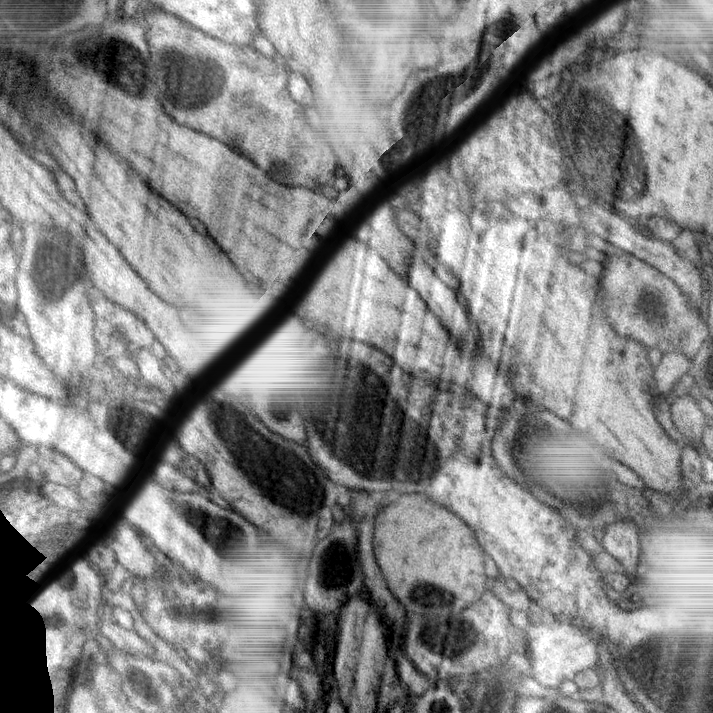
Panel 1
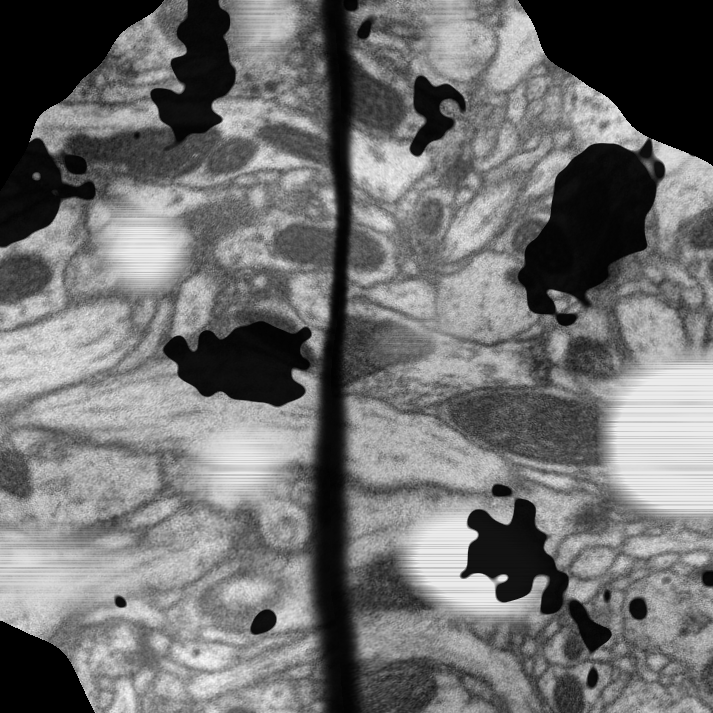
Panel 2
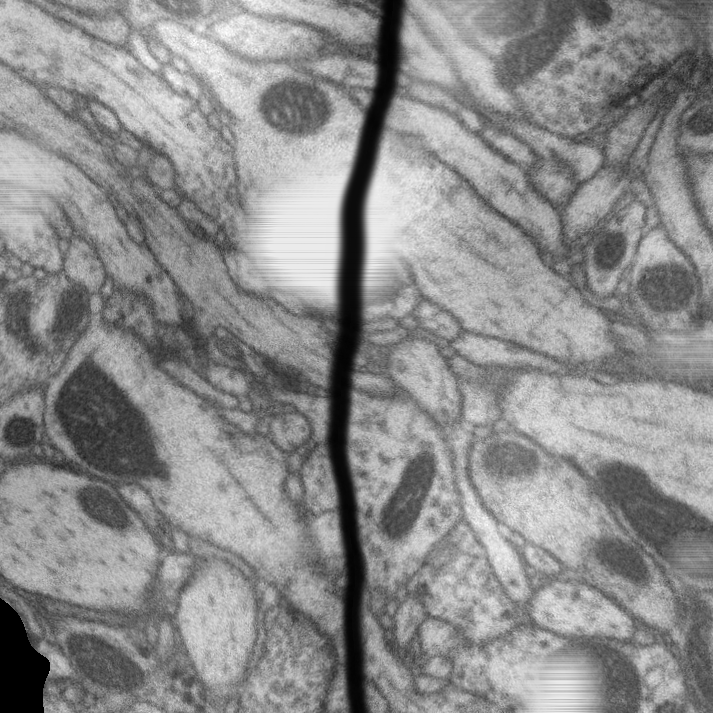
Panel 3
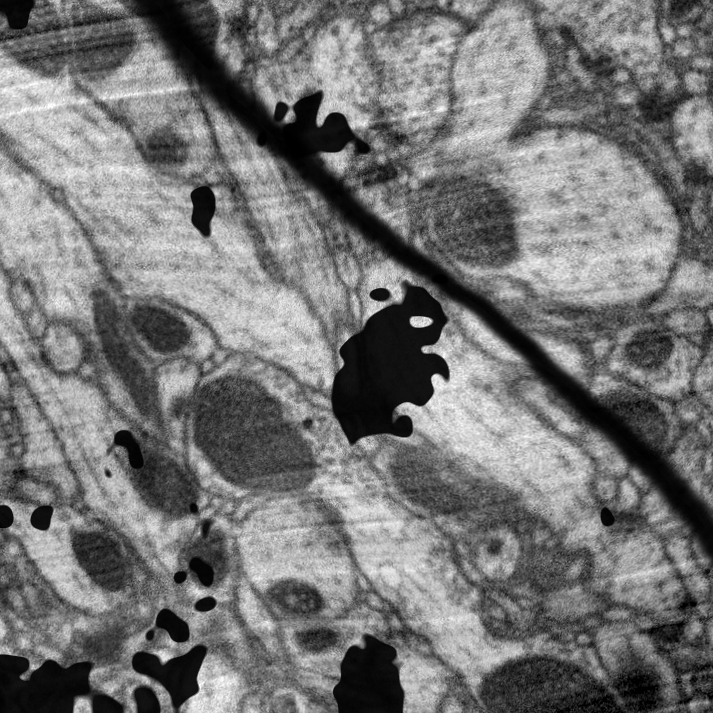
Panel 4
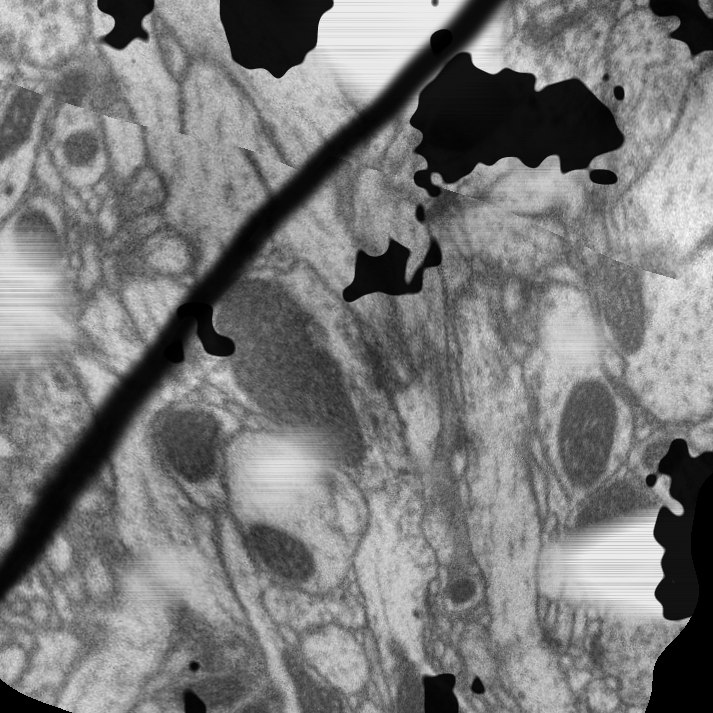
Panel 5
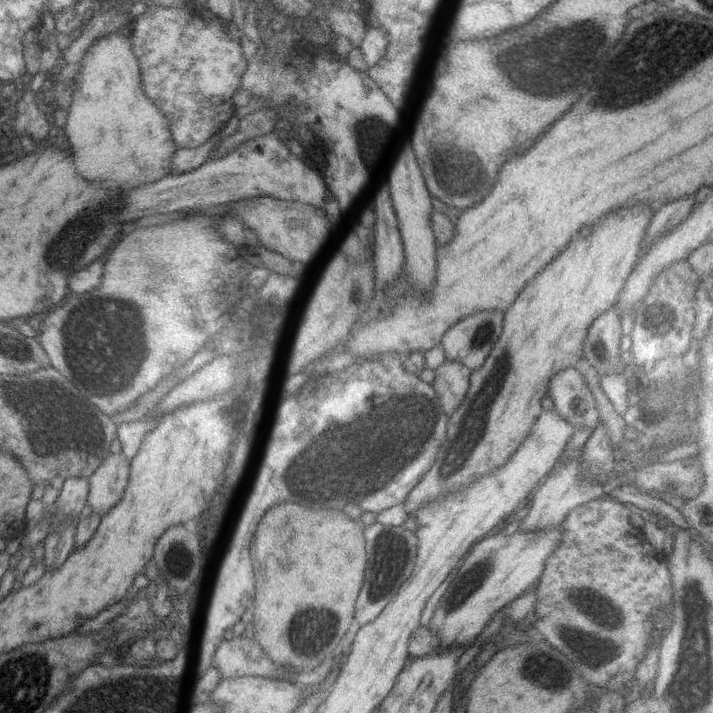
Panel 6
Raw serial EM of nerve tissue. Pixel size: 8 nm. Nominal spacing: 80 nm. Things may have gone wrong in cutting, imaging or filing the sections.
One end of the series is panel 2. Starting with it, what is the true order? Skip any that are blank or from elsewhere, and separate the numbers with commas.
2, 1, 4, 5, 6, 3

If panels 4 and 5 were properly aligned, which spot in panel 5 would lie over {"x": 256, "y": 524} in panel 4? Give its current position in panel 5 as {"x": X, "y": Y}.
{"x": 257, "y": 448}

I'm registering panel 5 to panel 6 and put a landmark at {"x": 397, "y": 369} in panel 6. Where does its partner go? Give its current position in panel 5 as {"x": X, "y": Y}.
{"x": 296, "y": 273}

